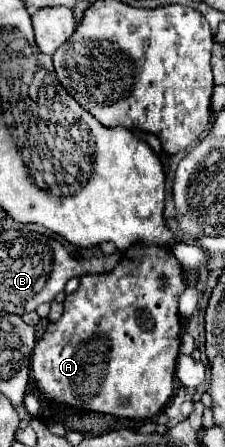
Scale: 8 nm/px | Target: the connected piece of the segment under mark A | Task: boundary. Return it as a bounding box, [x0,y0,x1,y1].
[30,244,186,418]

